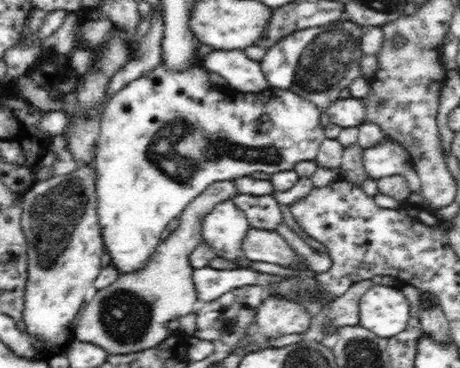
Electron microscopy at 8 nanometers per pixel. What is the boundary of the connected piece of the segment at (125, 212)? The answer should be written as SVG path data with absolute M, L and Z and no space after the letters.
M159 64L108 99L101 117L96 143L98 153L93 166L101 237L105 251L111 255L111 265L120 275L145 269L155 248L162 242L161 233L169 221L177 219L209 185L217 181L235 181L255 171L269 175L291 171L300 161L316 159L326 135L321 110L314 103L287 89L269 87L257 93L227 91L225 109L211 109L215 101L211 97L215 95L213 91L203 67L175 72Z

